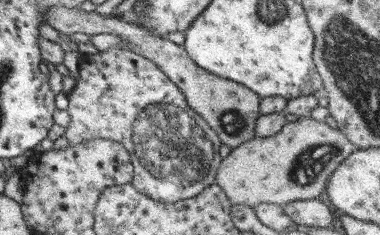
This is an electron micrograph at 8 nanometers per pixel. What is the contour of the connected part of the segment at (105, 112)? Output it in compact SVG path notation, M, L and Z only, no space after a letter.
M120 47L84 54L78 60L78 79L66 94L69 122L62 137L68 140L68 145L90 139L108 139L120 143L128 151L133 166L132 180L129 183L154 201L171 203L192 198L214 183L215 172L221 161L218 155L218 146L221 144L219 138L186 104L182 92L156 64L152 64L152 60L146 60L144 56Z

